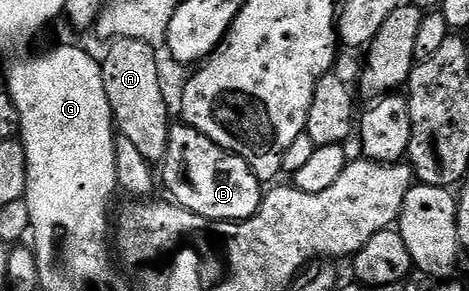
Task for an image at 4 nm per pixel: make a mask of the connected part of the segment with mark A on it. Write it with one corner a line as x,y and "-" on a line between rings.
118,38
107,48
108,55
102,58
102,69
104,71
104,87
108,103
112,109
115,129
119,137
130,140
138,148
142,160
149,164
163,163
168,147
168,102
164,99
164,90
160,87
160,66
156,63
157,51
142,40

